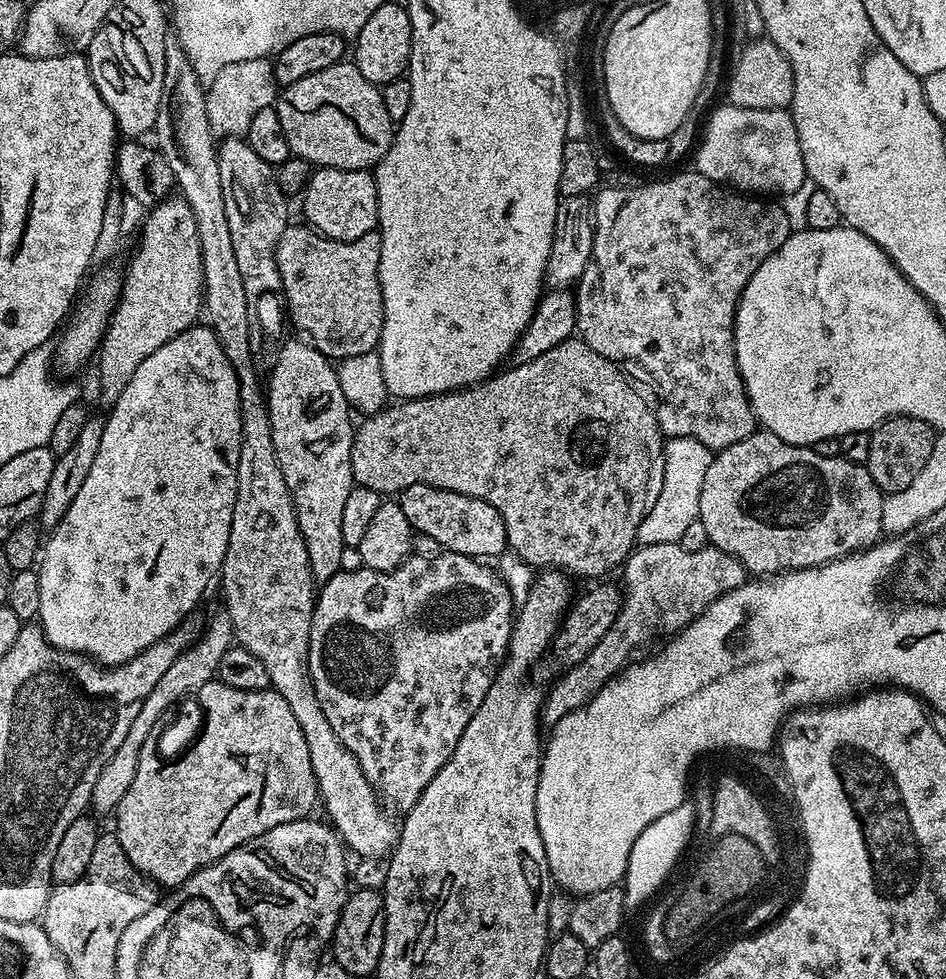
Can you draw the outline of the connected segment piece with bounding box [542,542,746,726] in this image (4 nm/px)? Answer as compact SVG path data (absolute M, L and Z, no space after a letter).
M679 542L674 544L650 543L639 545L633 549L631 555L622 566L624 580L622 591L624 603L620 605L618 615L609 631L599 640L598 645L590 650L590 654L567 669L556 685L553 686L542 700L542 720L545 725L551 726L560 721L566 714L578 710L582 705L588 704L598 694L598 690L606 681L612 679L631 659L630 652L656 636L671 637L682 631L692 620L697 620L710 605L722 594L742 586L746 582L746 573L742 562L730 554L711 546L702 550L686 550Z

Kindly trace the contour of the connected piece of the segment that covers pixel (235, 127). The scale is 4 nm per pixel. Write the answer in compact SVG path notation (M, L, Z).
M267 59L230 62L230 66L222 66L222 70L218 70L218 78L207 85L204 98L206 118L217 137L240 138L247 133L254 114L273 107L277 95L278 85Z

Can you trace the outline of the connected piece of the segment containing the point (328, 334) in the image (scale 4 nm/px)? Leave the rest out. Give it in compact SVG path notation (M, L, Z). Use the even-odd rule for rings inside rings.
M293 223L276 244L276 265L291 327L293 324L298 331L305 332L300 334L307 337L323 356L336 362L377 351L384 321L384 299L380 285L382 242L379 231L362 234L362 238L354 238L354 242L342 242L326 238L316 229L300 224Z

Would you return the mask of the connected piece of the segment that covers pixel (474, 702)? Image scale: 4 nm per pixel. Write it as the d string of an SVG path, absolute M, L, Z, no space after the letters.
M437 551L437 556L419 556L413 554L402 561L392 572L379 572L366 567L355 568L353 572L339 571L326 581L314 600L312 625L310 626L310 642L308 643L308 669L314 682L314 690L318 694L318 702L322 702L322 710L326 710L326 718L330 726L334 726L334 734L354 754L358 766L362 766L362 774L376 789L379 799L393 813L403 814L422 798L422 790L430 786L430 778L446 766L450 754L454 754L454 746L458 746L458 738L462 738L462 730L470 723L470 718L482 706L490 686L496 680L496 674L508 655L508 639L512 636L514 619L514 601L506 586L504 577L495 567L487 568L487 563L479 559L463 556L457 552Z

